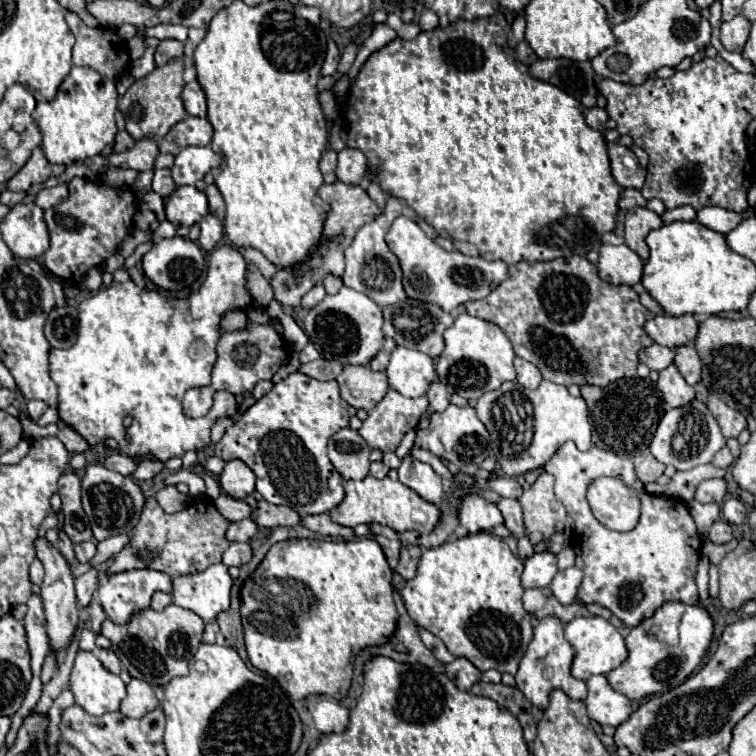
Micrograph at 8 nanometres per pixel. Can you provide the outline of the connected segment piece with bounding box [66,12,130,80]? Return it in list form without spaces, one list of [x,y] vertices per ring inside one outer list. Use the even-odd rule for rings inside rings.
[[[66,12],[66,22],[76,38],[72,48],[74,66],[88,66],[108,80],[118,80],[128,70],[128,48],[118,30],[106,26],[90,28],[74,12]]]

